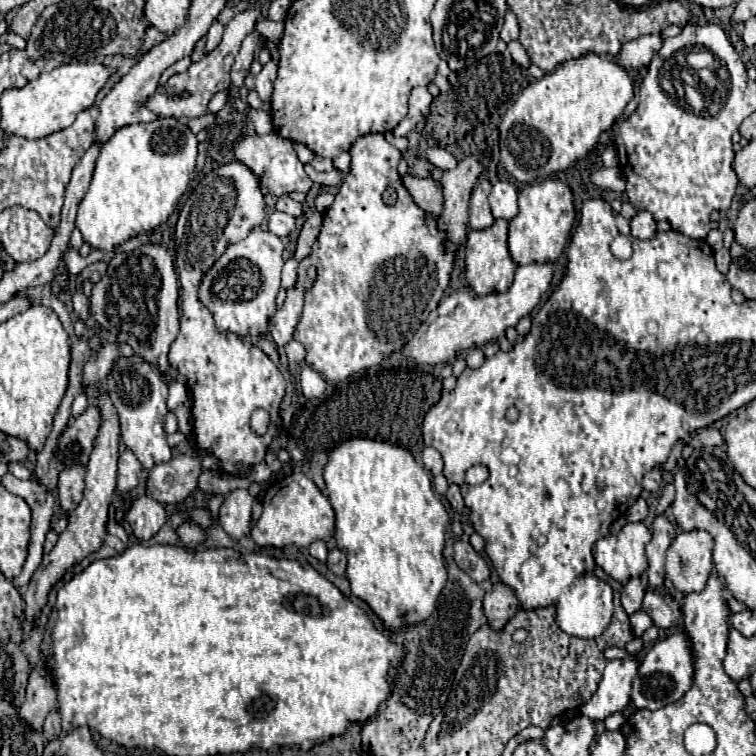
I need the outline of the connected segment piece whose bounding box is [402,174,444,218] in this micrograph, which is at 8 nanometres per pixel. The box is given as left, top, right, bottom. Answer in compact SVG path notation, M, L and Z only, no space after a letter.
M406 174L406 176L402 178L402 182L404 182L404 186L408 188L408 192L410 192L410 196L414 198L414 202L416 202L422 210L430 212L434 218L440 216L444 200L442 200L442 184L440 184L438 180L434 180L434 178L430 178L430 176L428 176L428 178L418 178L418 176Z

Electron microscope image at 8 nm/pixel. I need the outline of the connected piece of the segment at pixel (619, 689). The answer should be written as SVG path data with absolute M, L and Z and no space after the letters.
M638 658L610 660L604 668L596 694L580 708L580 714L592 722L604 722L612 714L624 712L630 704L632 678L638 672Z

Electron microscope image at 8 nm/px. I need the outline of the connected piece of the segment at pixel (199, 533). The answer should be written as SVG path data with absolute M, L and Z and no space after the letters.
M188 522L182 524L176 532L180 534L180 538L182 538L188 546L196 546L196 544L204 542L204 538L206 538L206 534L204 534L202 528L198 528L198 526L194 526L194 524L188 524Z

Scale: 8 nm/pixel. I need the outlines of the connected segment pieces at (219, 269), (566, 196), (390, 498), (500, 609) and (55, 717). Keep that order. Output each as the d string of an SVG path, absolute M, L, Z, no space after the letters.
M254 228L244 240L230 244L224 254L212 264L212 268L202 276L198 286L198 300L208 308L214 318L218 332L232 332L240 338L268 334L270 316L276 312L276 294L280 290L280 270L282 270L282 240L262 228Z
M548 178L538 184L528 184L518 194L518 216L510 220L508 248L516 264L554 262L562 256L576 220L574 194L568 184L558 178Z
M350 438L328 452L324 466L324 480L328 498L336 512L336 546L346 552L352 594L368 602L368 606L392 630L404 624L416 624L434 612L438 594L446 584L446 566L442 558L444 532L448 526L448 512L434 496L430 476L418 466L406 448L370 438Z
M496 582L492 592L484 596L484 614L496 630L500 630L518 610L520 602L516 592L502 582Z
M54 708L48 716L46 716L46 722L44 722L44 736L46 740L50 738L58 738L62 726L60 726L60 712Z

